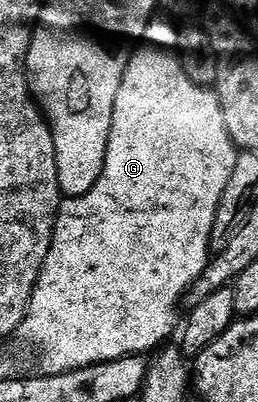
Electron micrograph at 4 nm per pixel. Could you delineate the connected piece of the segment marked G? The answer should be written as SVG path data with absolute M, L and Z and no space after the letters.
M153 19L152 23L144 30L143 39L149 40L156 48L137 47L133 51L132 57L128 59L128 65L122 78L122 86L118 86L118 98L114 102L114 118L106 150L106 162L98 182L94 182L94 186L86 194L67 197L61 203L60 212L56 215L56 225L52 231L52 245L46 254L46 262L42 266L40 277L32 291L32 297L28 303L28 313L25 314L18 329L18 336L21 336L40 355L39 371L43 375L57 376L63 372L73 372L86 366L105 364L123 356L148 354L151 348L157 347L156 349L159 349L165 343L163 340L175 328L177 331L176 304L178 308L184 295L188 293L188 287L200 277L202 270L206 270L208 265L214 218L222 194L226 190L226 182L230 182L230 174L234 174L238 149L226 130L226 118L222 114L219 96L216 95L215 91L194 86L194 82L190 82L190 78L186 78L179 59L171 51L168 53L160 49L171 49L175 45L178 31L177 25L167 24L167 22L172 22L164 20Z

